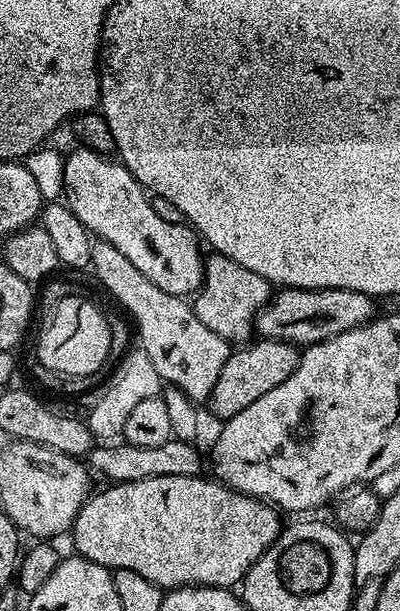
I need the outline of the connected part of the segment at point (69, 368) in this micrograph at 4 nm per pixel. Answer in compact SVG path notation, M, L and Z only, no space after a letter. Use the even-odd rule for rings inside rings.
M66 296L54 304L42 333L38 336L37 363L60 374L94 376L110 356L110 321L90 300L82 296Z

